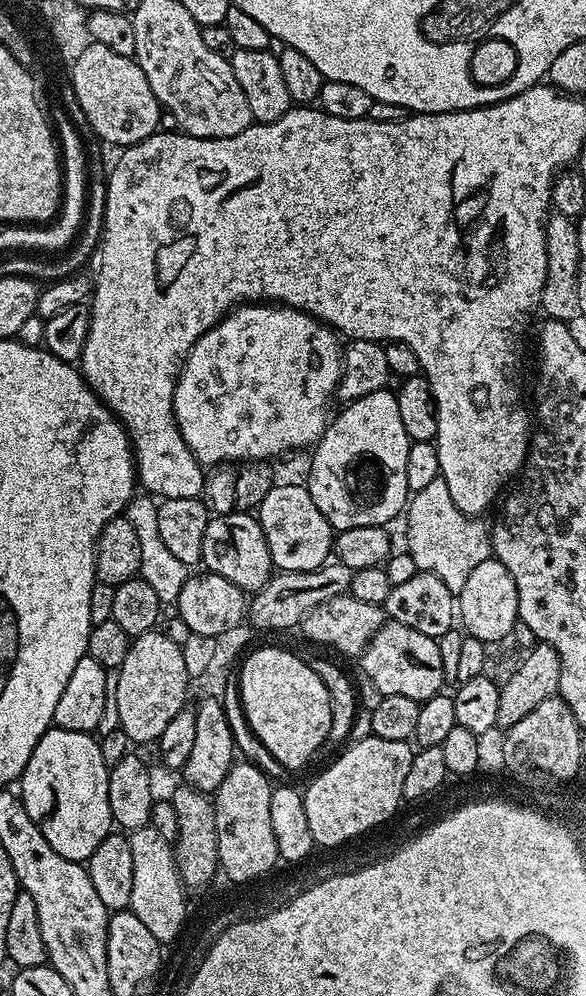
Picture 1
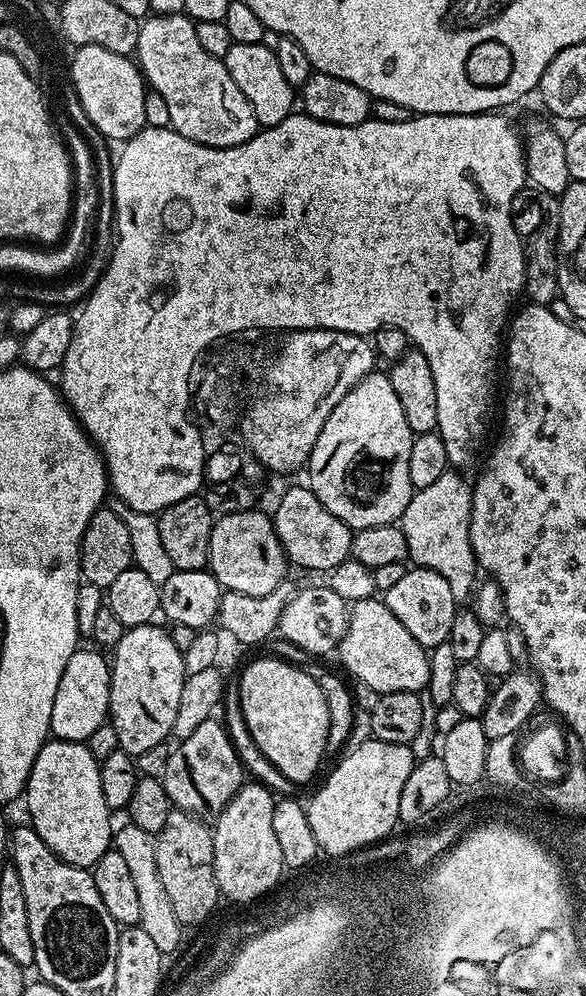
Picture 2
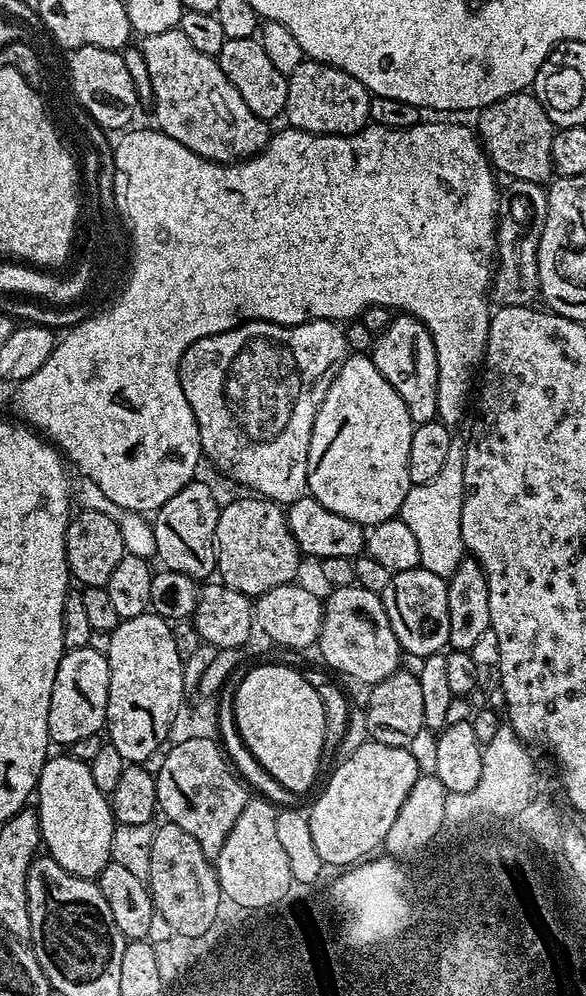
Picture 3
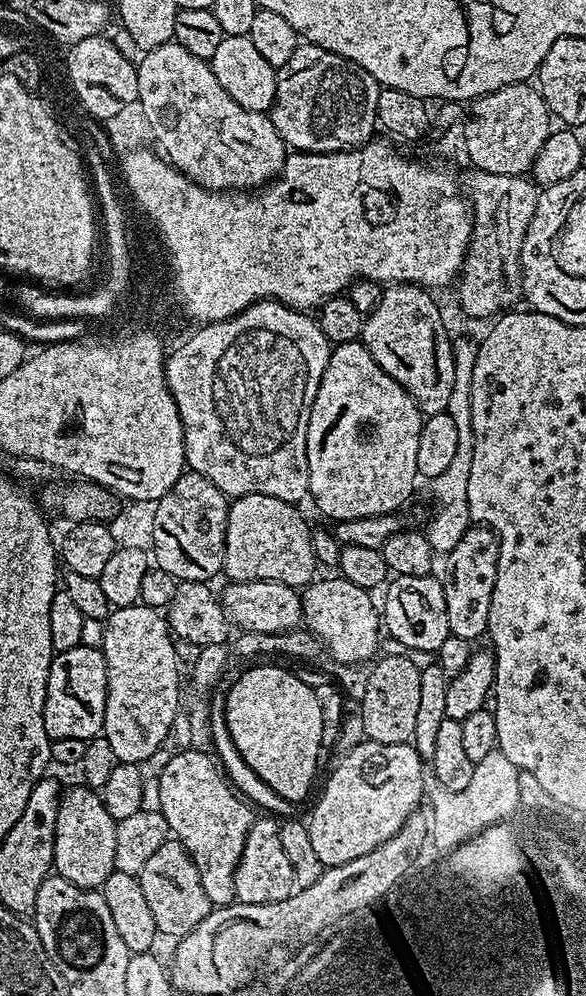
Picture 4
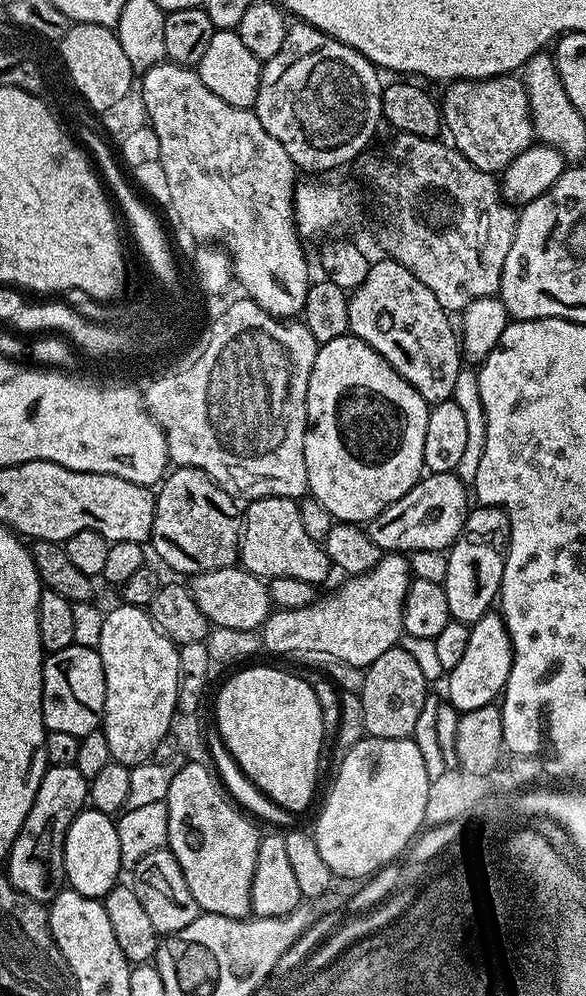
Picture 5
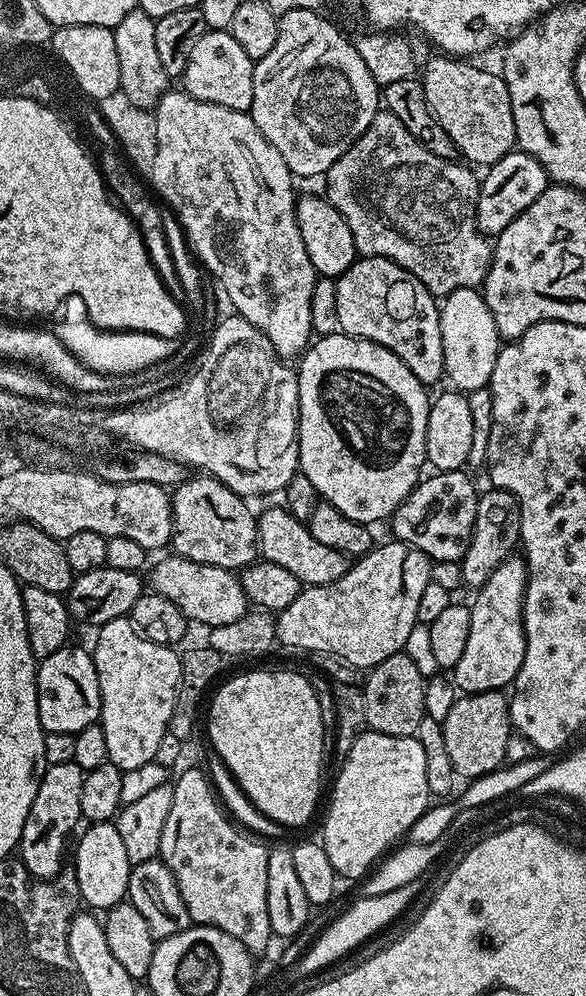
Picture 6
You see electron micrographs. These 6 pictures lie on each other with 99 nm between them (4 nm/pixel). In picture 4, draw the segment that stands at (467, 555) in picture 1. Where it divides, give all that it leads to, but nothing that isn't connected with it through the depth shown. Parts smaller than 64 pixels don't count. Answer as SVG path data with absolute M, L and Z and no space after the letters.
M456 336L452 353L456 361L454 362L454 390L450 390L450 402L448 403L448 413L450 418L454 418L454 426L458 429L458 451L454 453L454 459L450 461L450 467L438 474L438 478L430 481L430 488L432 488L432 508L436 513L428 520L428 528L426 527L426 535L433 553L446 554L450 550L454 550L454 546L458 546L458 541L462 538L462 534L466 534L466 530L470 527L470 510L466 502L466 486L470 479L470 458L474 450L474 422L470 418L470 382L474 374L474 358L476 357L476 350L478 344L474 339L471 340L468 336Z

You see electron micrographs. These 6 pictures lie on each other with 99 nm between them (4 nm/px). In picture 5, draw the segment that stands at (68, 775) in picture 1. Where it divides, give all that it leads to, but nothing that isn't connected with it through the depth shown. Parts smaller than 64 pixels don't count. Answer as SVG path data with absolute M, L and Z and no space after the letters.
M85 807L70 822L64 843L64 879L71 891L83 896L102 898L121 879L122 865L118 850L118 830L116 820L102 814L97 808Z

